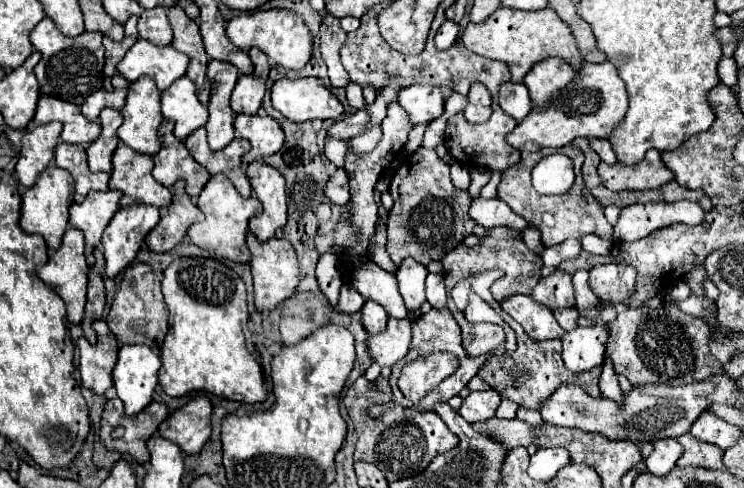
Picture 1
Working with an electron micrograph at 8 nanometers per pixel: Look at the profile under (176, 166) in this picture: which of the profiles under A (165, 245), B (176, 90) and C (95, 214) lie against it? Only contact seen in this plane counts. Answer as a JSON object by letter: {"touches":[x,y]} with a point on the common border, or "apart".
{"A":{"touches":[184,188]},"B":{"touches":[176,137]},"C":"apart"}

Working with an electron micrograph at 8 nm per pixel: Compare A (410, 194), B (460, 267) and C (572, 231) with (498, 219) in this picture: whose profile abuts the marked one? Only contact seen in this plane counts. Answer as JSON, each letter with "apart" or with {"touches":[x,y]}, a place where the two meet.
{"A":{"touches":[471,215]},"B":{"touches":[505,227]},"C":{"touches":[514,211]}}

